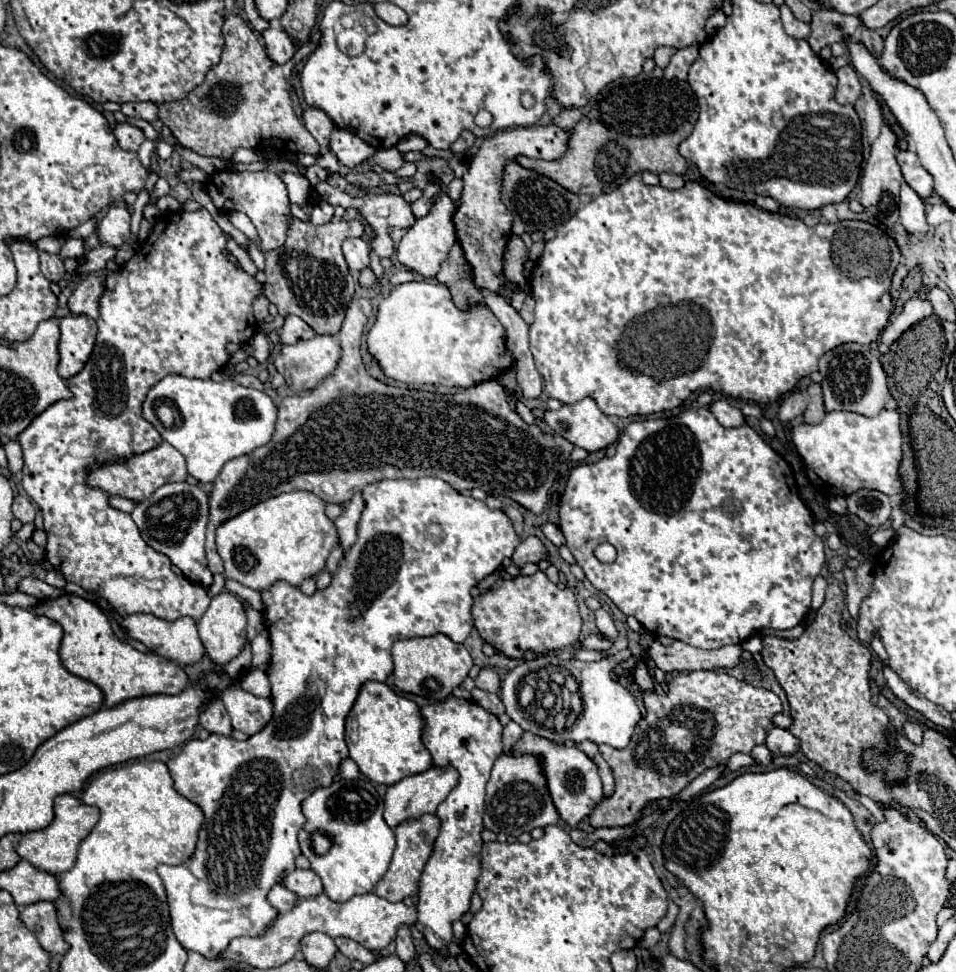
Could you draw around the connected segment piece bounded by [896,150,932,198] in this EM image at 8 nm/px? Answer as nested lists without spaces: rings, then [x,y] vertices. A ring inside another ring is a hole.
[[[900,150],[896,154],[896,160],[900,164],[900,170],[902,170],[902,176],[904,176],[906,184],[916,194],[920,194],[920,198],[928,198],[932,194],[932,176],[922,168],[918,156],[914,152]]]

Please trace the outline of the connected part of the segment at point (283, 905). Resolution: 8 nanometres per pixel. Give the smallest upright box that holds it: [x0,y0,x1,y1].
[268,884,298,914]

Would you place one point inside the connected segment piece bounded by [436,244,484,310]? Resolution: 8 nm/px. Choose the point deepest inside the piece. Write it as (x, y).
(455, 274)

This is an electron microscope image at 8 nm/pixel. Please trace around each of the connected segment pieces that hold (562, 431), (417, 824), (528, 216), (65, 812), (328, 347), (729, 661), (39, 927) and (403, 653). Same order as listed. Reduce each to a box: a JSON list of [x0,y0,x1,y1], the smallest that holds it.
[[544,398,618,452],[374,814,440,902],[502,162,578,234],[16,794,100,876],[274,336,340,392],[646,638,742,672],[20,902,70,954],[392,634,472,702]]

